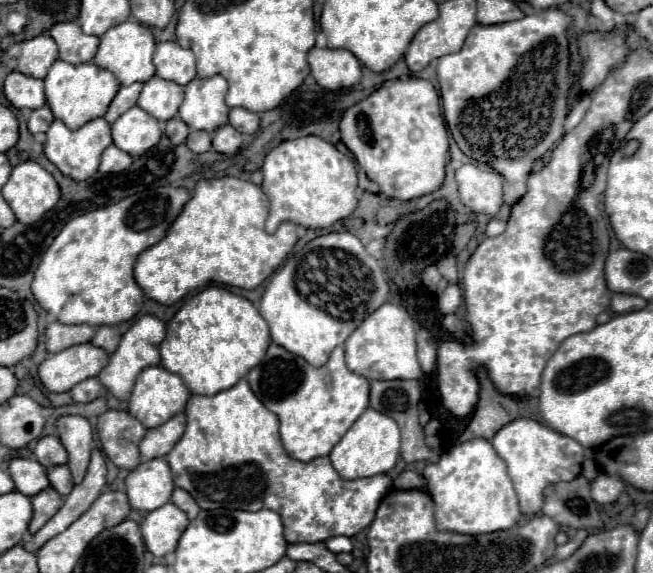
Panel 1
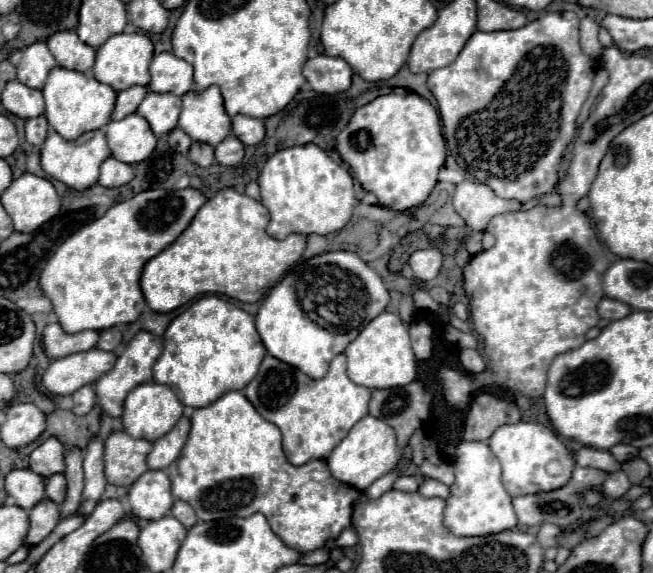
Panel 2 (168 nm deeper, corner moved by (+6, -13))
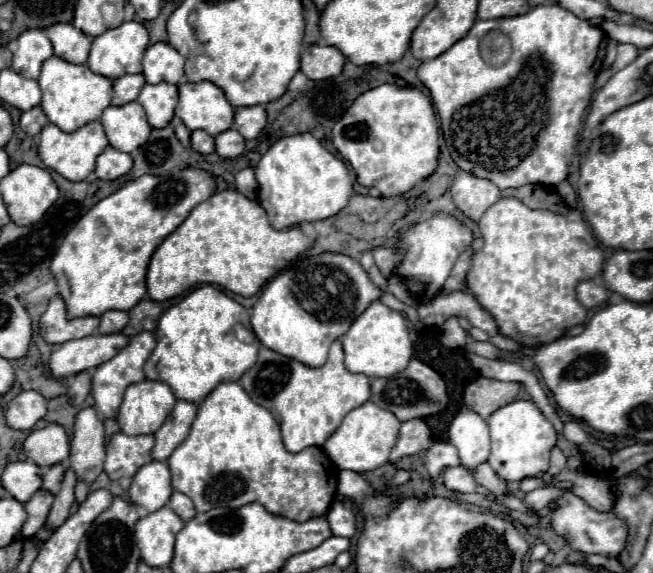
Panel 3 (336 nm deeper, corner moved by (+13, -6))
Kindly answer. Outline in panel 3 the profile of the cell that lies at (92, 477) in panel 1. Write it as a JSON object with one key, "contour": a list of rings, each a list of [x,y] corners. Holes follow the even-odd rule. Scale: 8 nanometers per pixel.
{"contour":[[[86,407],[76,415],[74,435],[70,443],[70,467],[88,485],[104,467],[104,425],[94,407]]]}

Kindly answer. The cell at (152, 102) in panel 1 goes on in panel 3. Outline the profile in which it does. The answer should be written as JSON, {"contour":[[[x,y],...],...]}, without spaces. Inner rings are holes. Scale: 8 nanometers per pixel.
{"contour":[[[164,81],[156,85],[146,83],[138,95],[138,103],[146,109],[148,123],[152,127],[166,127],[178,103],[178,87]]]}

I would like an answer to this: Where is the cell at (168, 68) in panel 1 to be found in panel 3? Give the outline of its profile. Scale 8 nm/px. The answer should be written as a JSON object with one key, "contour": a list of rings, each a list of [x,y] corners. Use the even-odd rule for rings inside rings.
{"contour":[[[154,43],[144,53],[146,83],[178,83],[184,75],[184,57],[168,43]]]}

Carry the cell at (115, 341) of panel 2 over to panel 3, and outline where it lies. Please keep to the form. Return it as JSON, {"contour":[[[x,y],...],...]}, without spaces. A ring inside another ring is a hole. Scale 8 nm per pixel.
{"contour":[[[118,309],[108,311],[100,317],[98,331],[100,333],[120,333],[124,329],[124,325],[128,323],[128,319],[130,319],[128,311],[118,311]]]}

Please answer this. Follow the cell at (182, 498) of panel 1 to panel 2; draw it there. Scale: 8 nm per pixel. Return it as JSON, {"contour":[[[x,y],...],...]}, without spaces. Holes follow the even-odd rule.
{"contour":[[[177,500],[175,504],[173,504],[173,508],[171,508],[171,514],[189,530],[191,526],[195,526],[195,522],[197,522],[197,516],[195,516],[195,510],[187,504],[187,502],[183,502],[183,500]]]}

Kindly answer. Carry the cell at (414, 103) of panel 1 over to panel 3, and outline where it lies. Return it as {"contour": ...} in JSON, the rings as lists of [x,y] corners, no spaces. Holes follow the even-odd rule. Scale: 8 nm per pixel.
{"contour":[[[398,78],[392,84],[386,83],[362,93],[344,113],[344,117],[334,125],[332,143],[344,157],[344,161],[348,161],[354,167],[360,185],[380,189],[384,197],[396,197],[410,191],[438,167],[438,153],[440,153],[438,129],[440,127],[430,97],[426,97],[420,89]]]}

